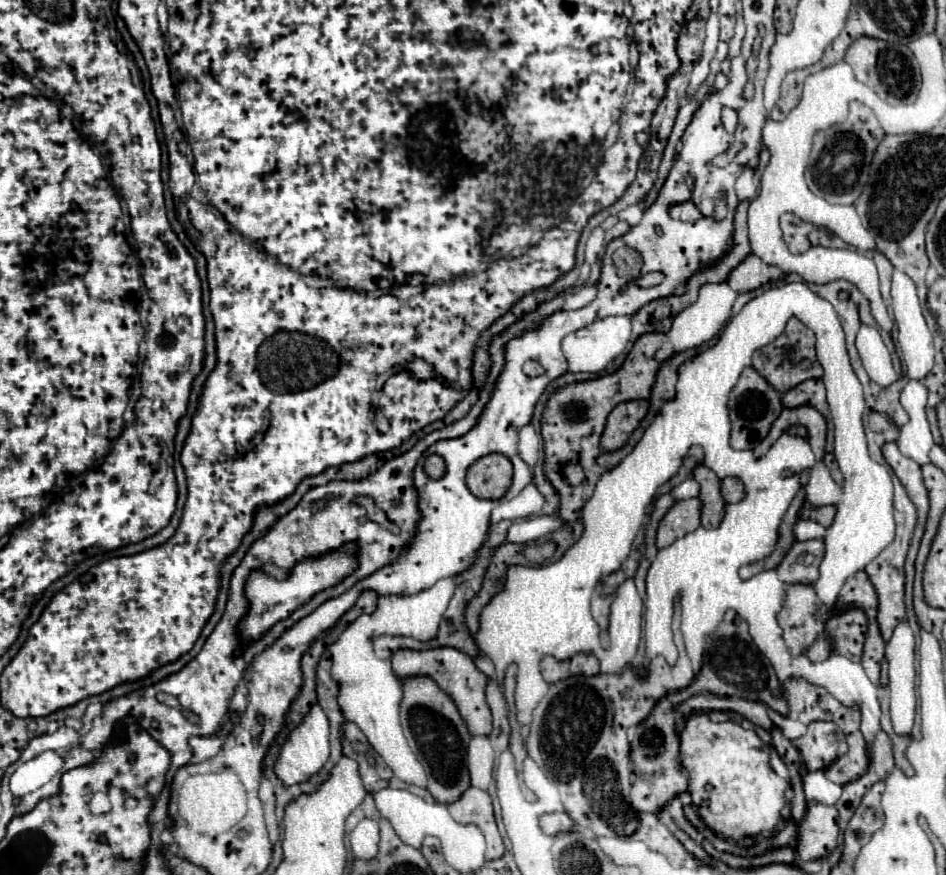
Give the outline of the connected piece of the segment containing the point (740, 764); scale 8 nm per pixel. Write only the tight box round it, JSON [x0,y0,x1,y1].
[681,713,787,839]

